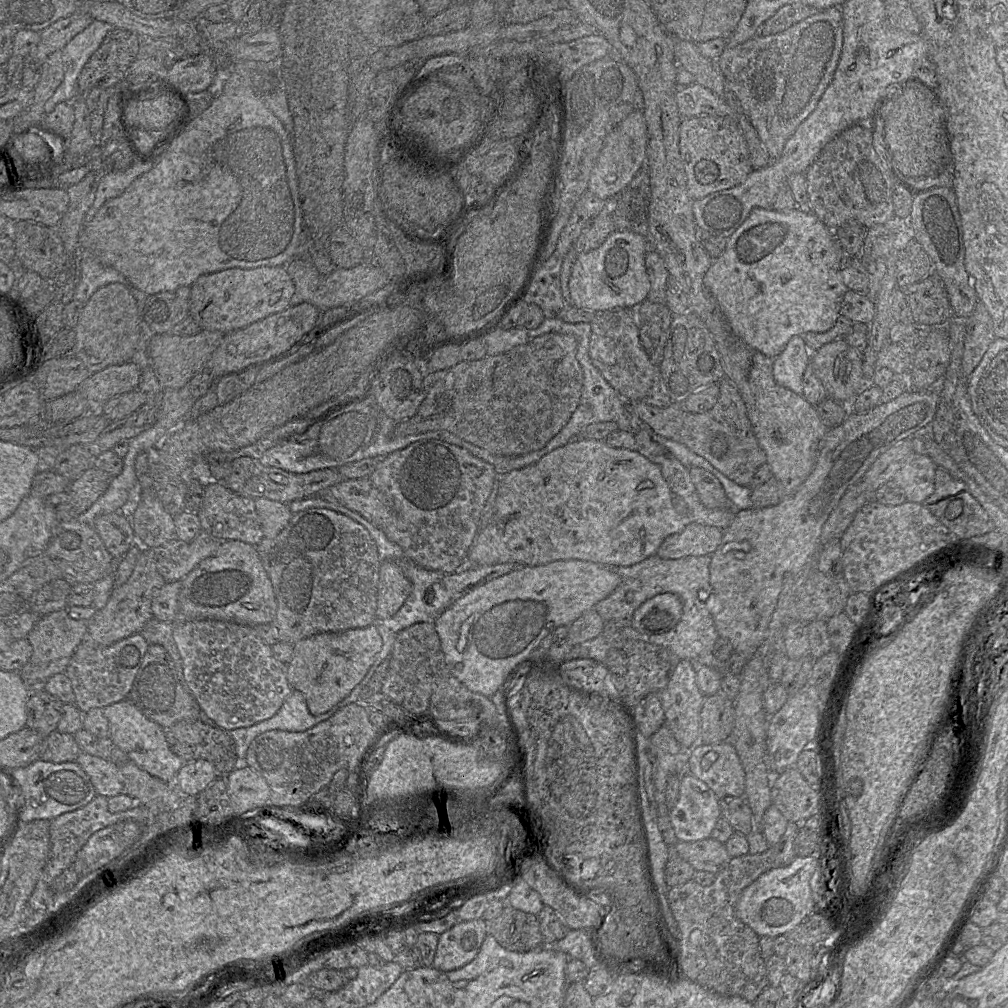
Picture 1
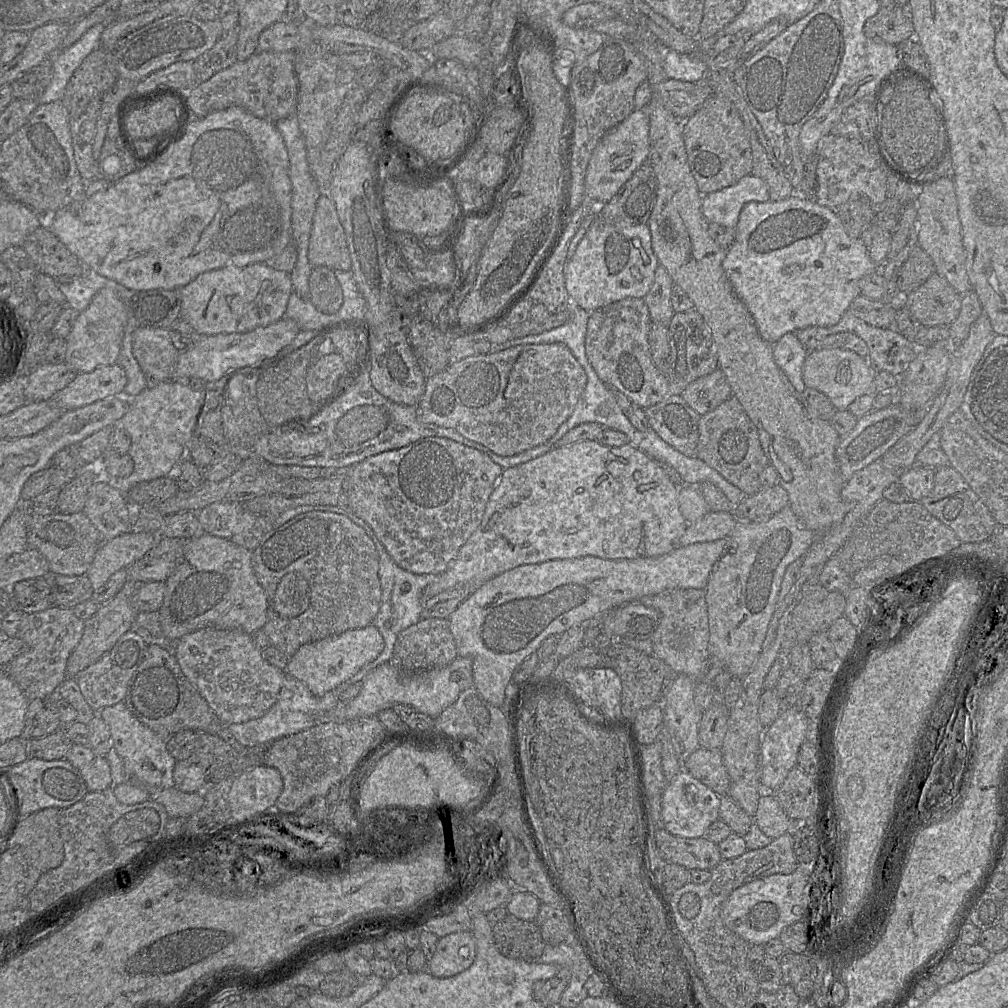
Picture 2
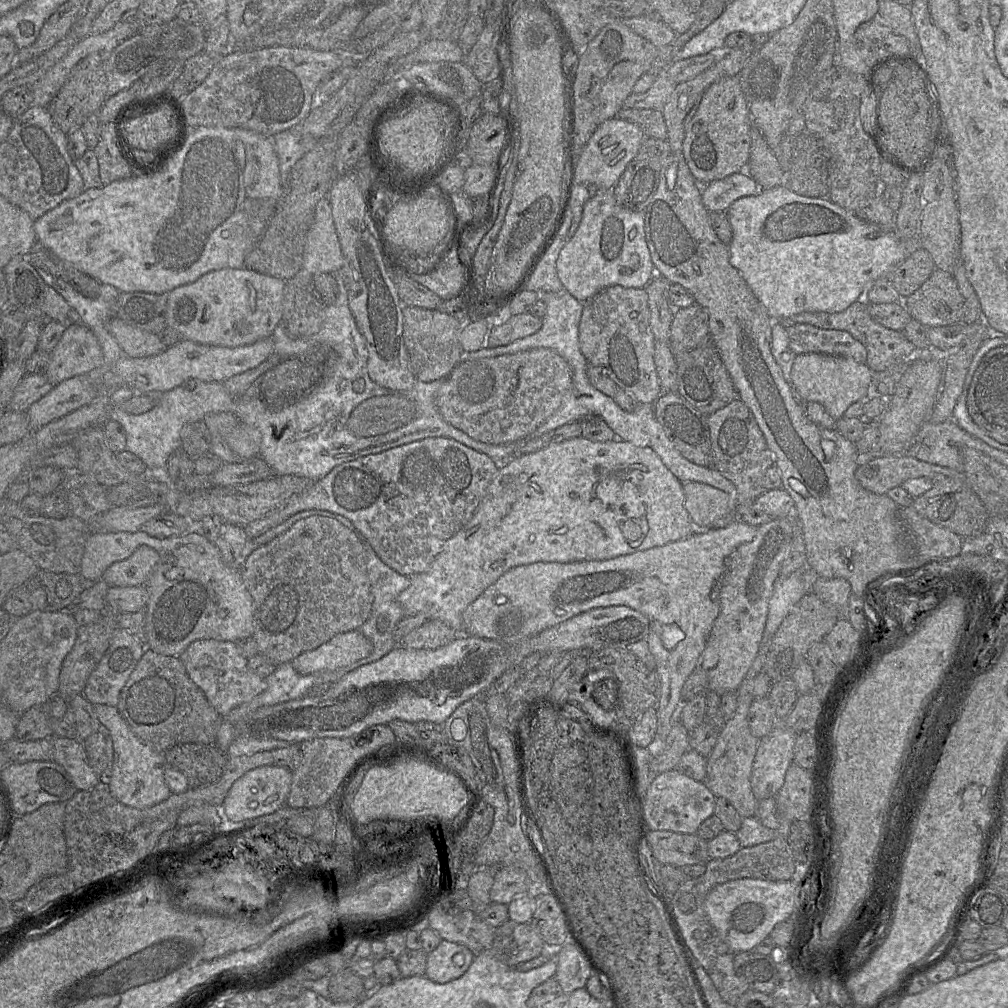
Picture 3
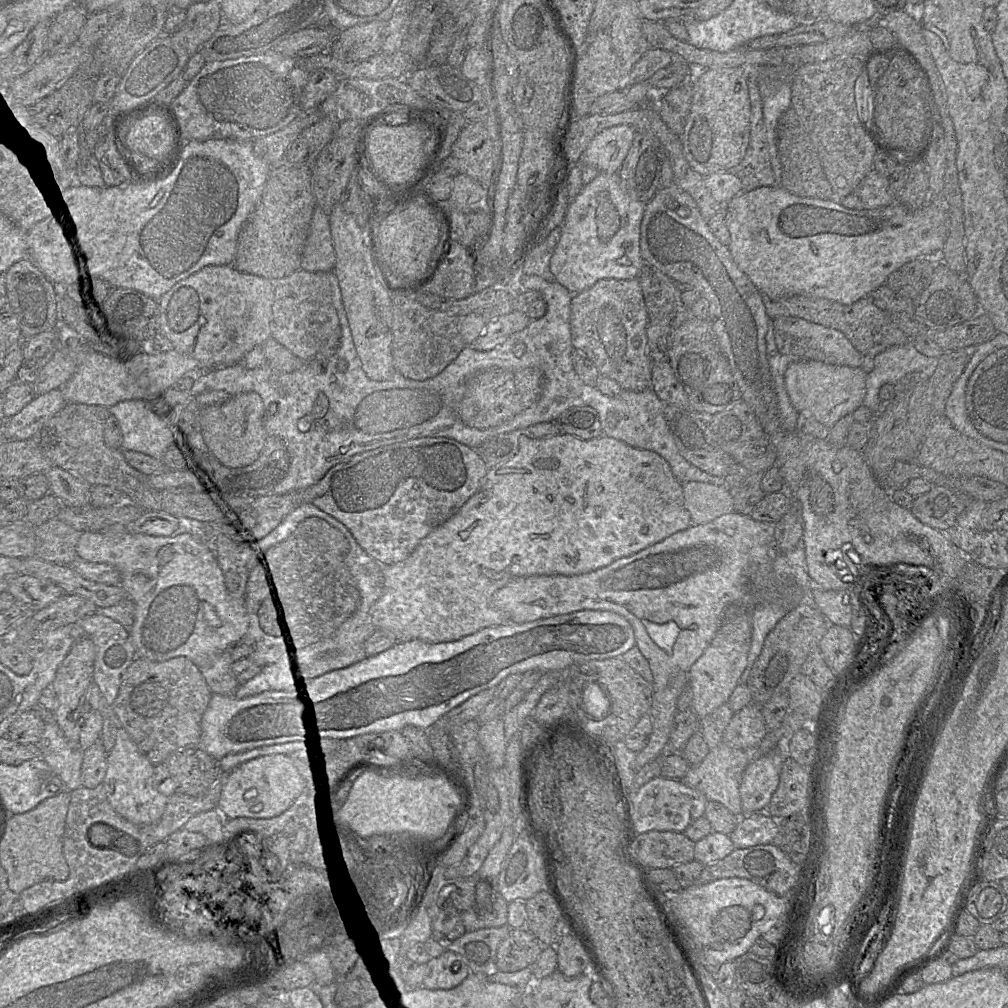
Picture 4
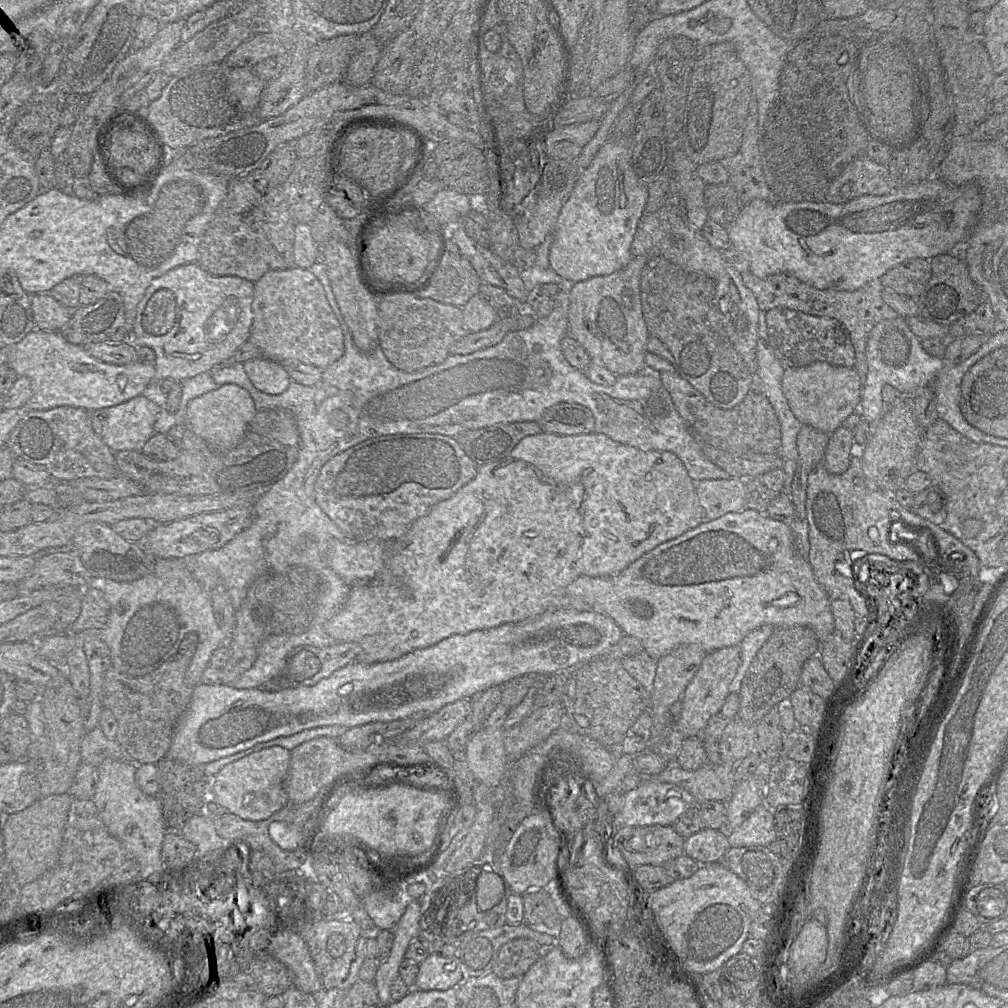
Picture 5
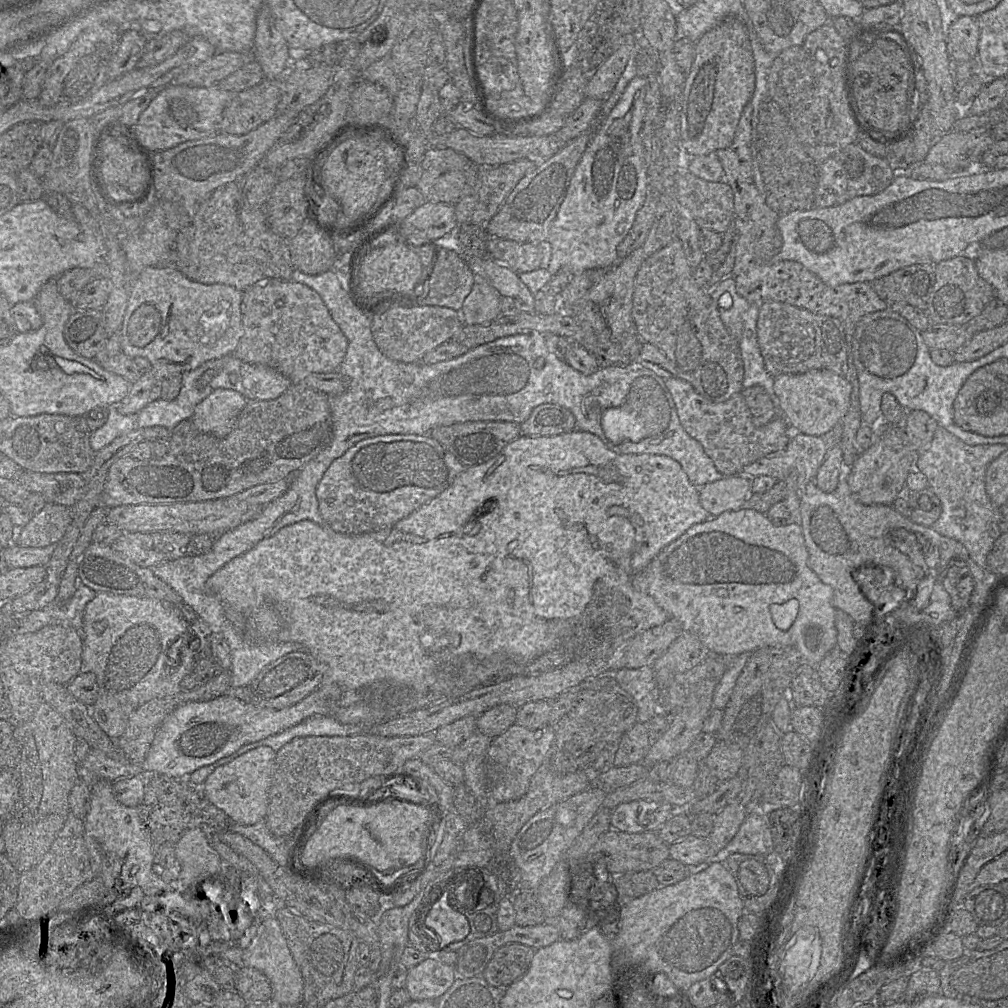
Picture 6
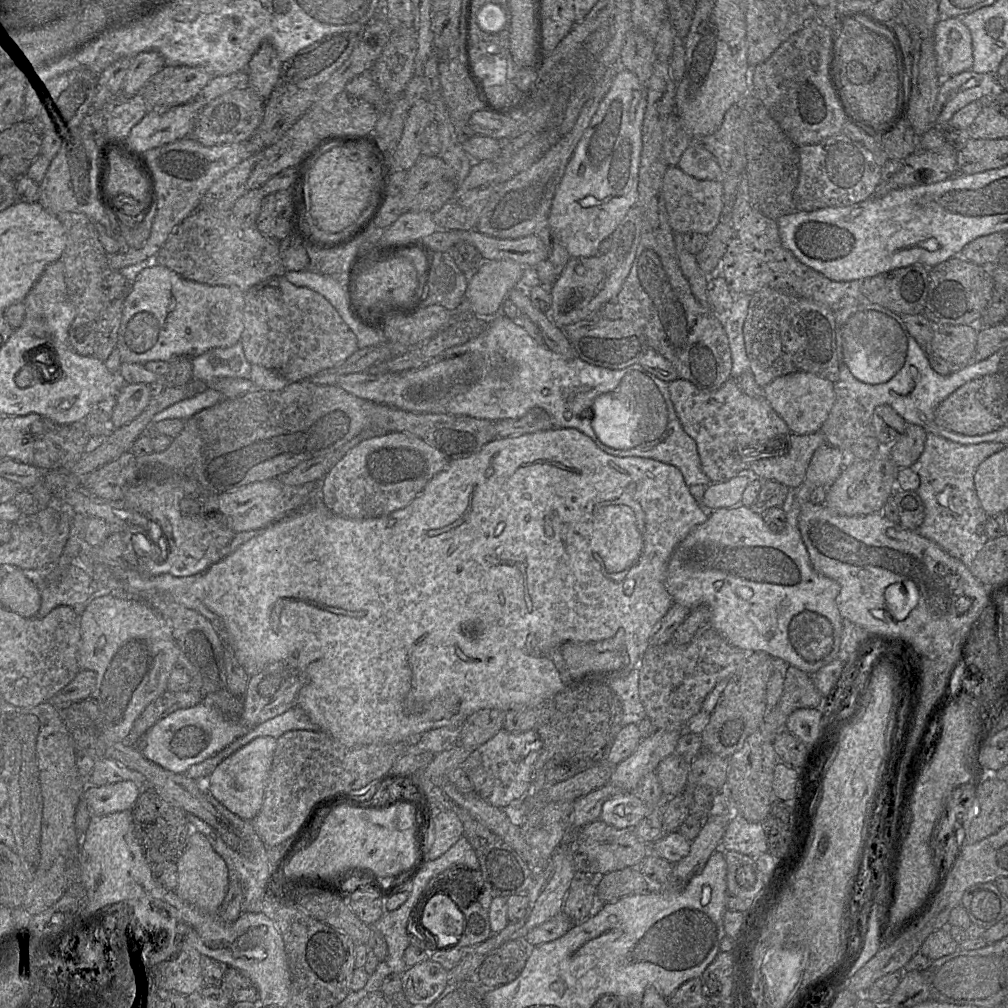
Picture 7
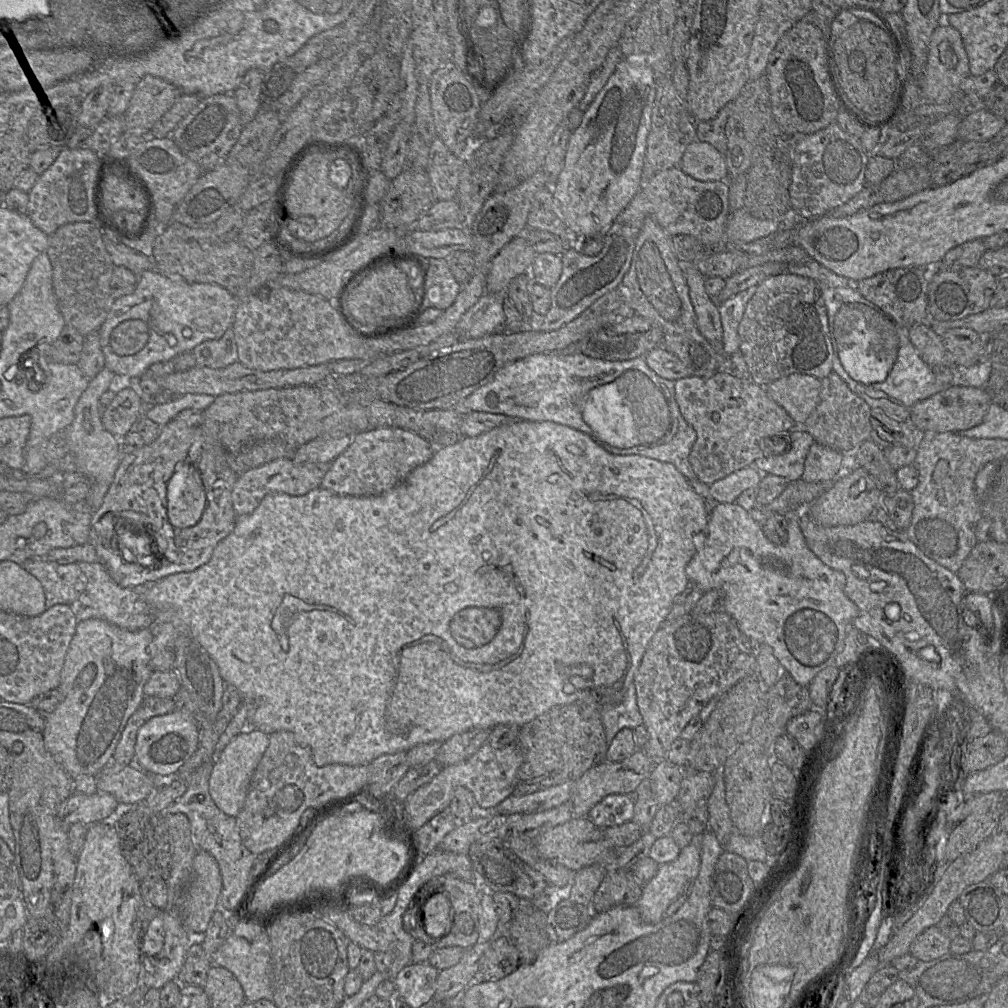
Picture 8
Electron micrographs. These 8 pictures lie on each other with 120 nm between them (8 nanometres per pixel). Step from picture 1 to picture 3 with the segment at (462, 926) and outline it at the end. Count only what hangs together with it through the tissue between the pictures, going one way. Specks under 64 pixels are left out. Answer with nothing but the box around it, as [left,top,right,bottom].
[425,940,474,983]

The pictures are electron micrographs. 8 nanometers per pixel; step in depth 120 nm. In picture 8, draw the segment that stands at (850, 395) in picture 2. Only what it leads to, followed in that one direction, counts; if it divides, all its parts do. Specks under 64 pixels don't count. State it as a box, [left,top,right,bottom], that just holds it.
[765,373,821,426]

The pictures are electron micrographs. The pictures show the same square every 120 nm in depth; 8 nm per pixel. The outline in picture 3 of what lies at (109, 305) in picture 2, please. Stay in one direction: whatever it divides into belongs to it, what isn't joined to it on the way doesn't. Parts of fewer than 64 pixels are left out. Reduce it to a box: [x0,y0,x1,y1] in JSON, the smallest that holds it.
[45,324,104,385]

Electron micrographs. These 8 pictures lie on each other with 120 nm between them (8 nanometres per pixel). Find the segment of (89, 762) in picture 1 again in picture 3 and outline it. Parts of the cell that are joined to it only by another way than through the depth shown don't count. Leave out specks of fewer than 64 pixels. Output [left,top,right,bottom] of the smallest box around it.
[53,737,102,790]

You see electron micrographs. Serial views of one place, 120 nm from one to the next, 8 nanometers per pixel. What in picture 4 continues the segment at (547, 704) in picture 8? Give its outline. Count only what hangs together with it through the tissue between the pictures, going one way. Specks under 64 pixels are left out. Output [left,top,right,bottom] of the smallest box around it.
[372,434,692,642]

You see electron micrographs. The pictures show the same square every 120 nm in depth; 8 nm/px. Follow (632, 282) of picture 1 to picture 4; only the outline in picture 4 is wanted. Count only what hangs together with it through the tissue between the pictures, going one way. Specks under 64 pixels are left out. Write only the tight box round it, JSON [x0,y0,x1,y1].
[550,172,647,294]

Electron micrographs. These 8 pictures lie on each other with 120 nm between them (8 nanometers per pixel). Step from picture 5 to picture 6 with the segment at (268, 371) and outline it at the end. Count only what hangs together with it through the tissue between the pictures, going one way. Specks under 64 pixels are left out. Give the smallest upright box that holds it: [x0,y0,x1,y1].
[241,362,292,400]

